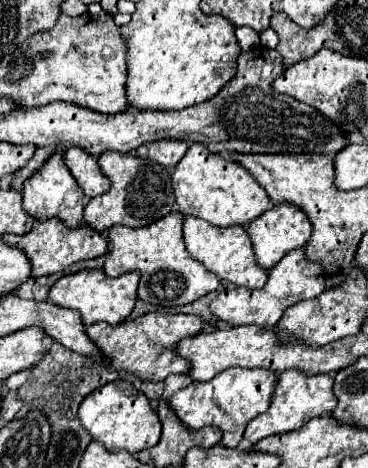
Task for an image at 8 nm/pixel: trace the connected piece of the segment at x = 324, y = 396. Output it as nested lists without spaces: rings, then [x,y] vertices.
[[[295,369],[283,371],[279,375],[277,383],[275,383],[275,391],[273,391],[273,399],[271,399],[269,409],[247,423],[247,429],[245,429],[243,437],[251,445],[255,445],[263,437],[293,431],[293,429],[303,427],[313,417],[329,415],[335,409],[335,405],[337,405],[337,399],[333,395],[333,377],[331,375],[307,377],[307,375],[303,375],[301,371],[295,371]]]

